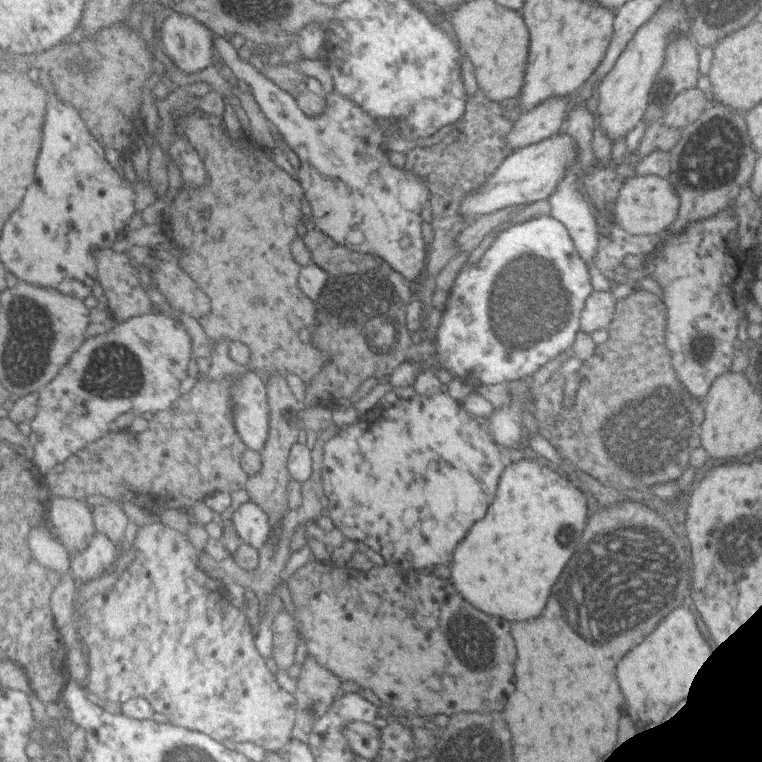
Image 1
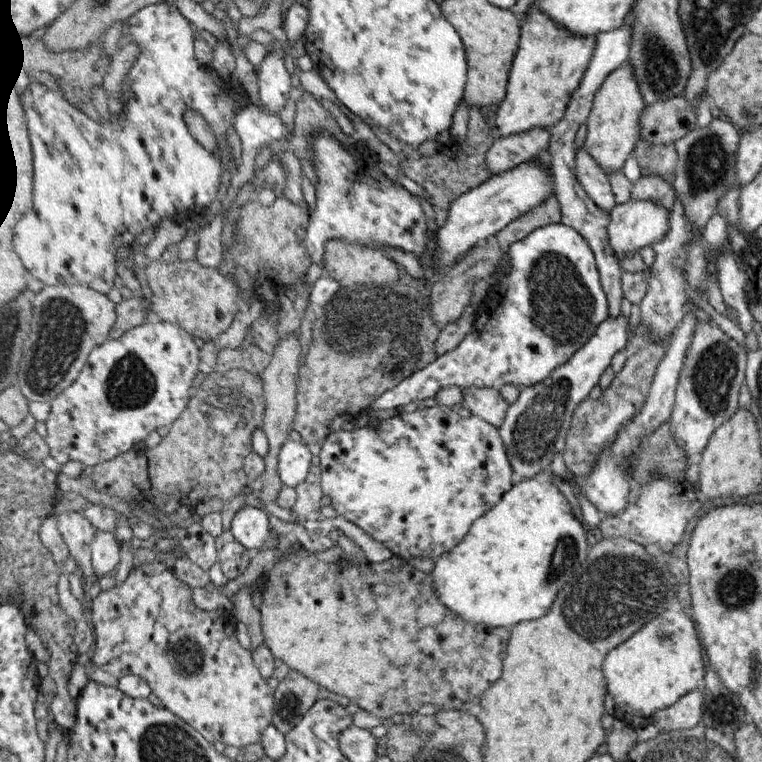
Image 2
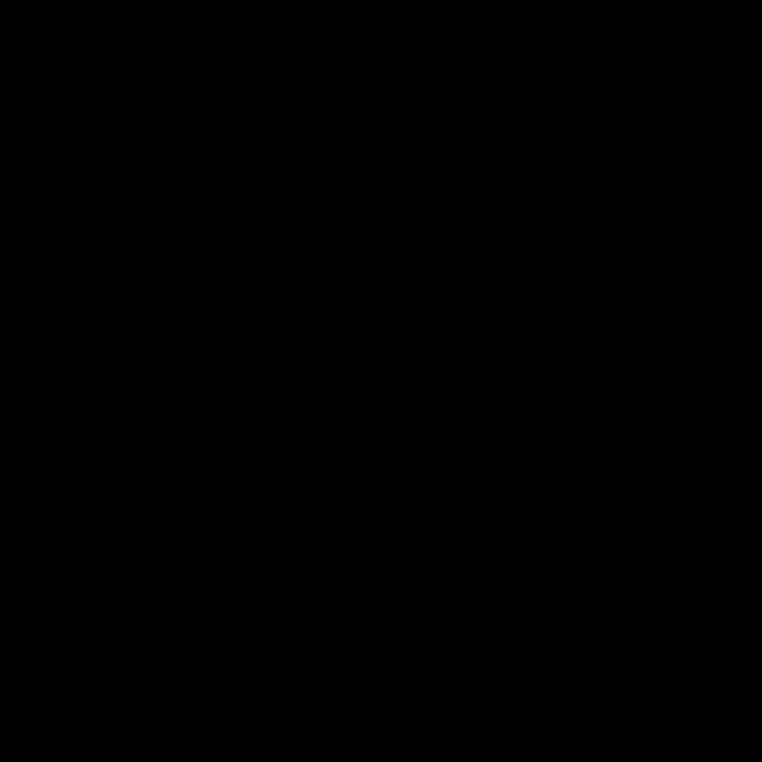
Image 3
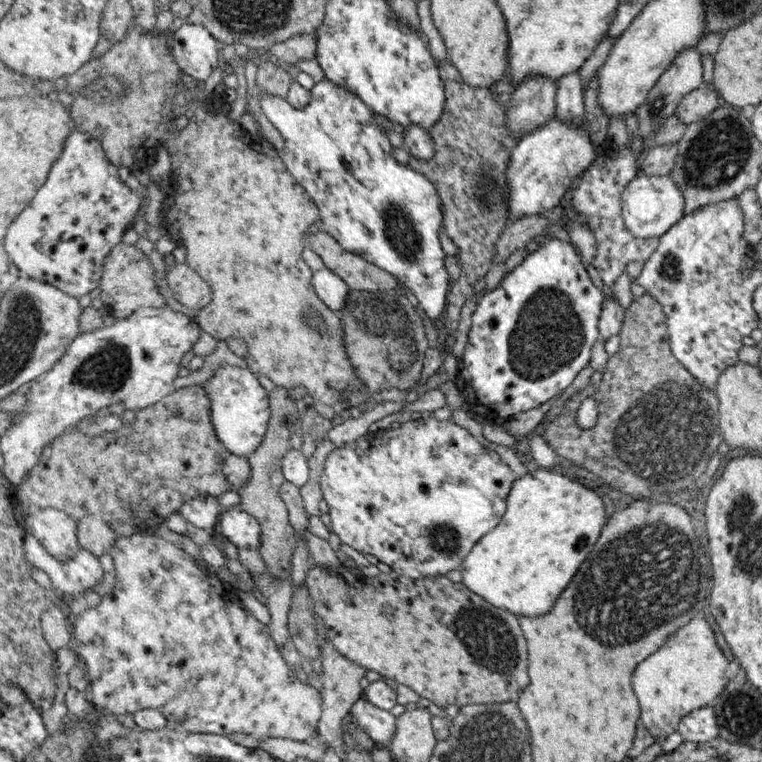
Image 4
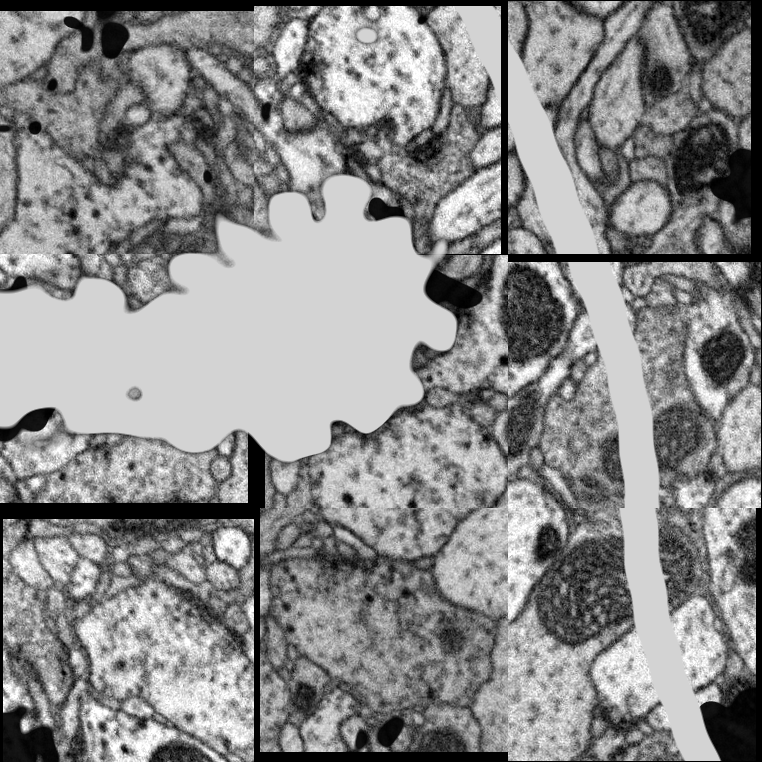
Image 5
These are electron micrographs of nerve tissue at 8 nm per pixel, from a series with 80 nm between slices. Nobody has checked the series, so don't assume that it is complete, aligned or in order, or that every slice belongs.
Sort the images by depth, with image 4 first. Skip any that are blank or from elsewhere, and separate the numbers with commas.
4, 1, 5, 2

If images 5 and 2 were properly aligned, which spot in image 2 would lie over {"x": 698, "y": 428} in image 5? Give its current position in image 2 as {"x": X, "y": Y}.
{"x": 683, "y": 448}

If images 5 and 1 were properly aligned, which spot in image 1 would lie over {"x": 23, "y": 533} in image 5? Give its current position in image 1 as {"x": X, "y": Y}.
{"x": 35, "y": 502}

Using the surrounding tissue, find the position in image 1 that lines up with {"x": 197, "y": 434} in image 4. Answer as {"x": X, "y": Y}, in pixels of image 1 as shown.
{"x": 217, "y": 433}

